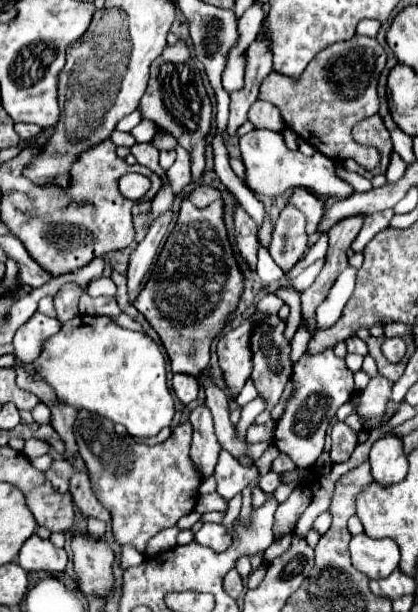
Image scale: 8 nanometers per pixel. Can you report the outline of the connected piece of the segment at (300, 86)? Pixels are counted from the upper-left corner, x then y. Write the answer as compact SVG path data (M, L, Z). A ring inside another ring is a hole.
M355 35L343 43L335 43L321 51L307 65L299 79L283 77L275 71L269 73L261 85L259 99L275 103L281 109L285 125L329 159L353 159L363 169L371 171L381 163L379 151L375 147L355 143L355 139L351 137L351 127L357 121L367 119L379 111L377 85L385 69L385 63L387 53L377 43L377 39Z

